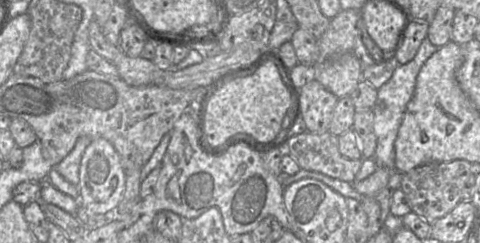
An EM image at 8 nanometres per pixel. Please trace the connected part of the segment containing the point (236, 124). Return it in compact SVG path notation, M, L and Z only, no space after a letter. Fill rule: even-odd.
M267 61L251 75L227 81L212 94L206 104L204 132L208 142L217 148L224 148L245 133L259 141L278 141L298 110L294 91L284 69L272 61Z

